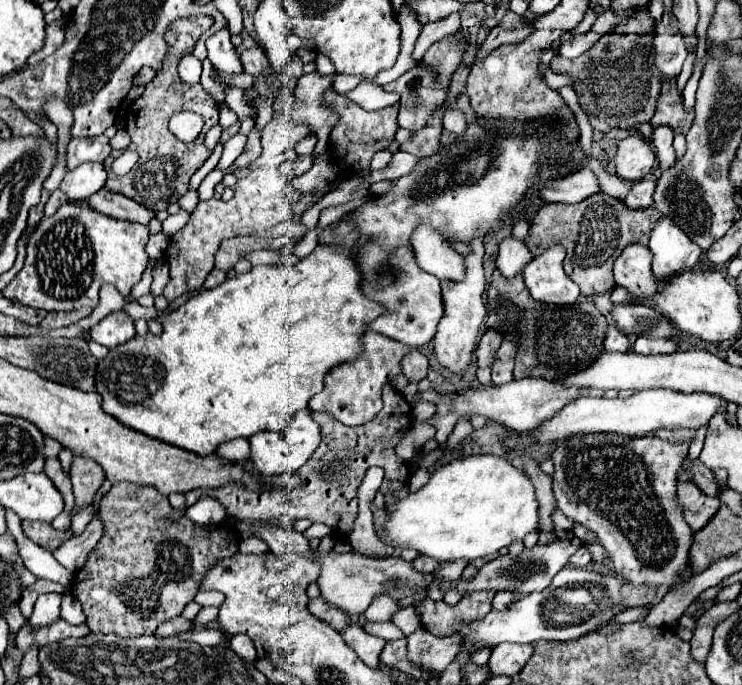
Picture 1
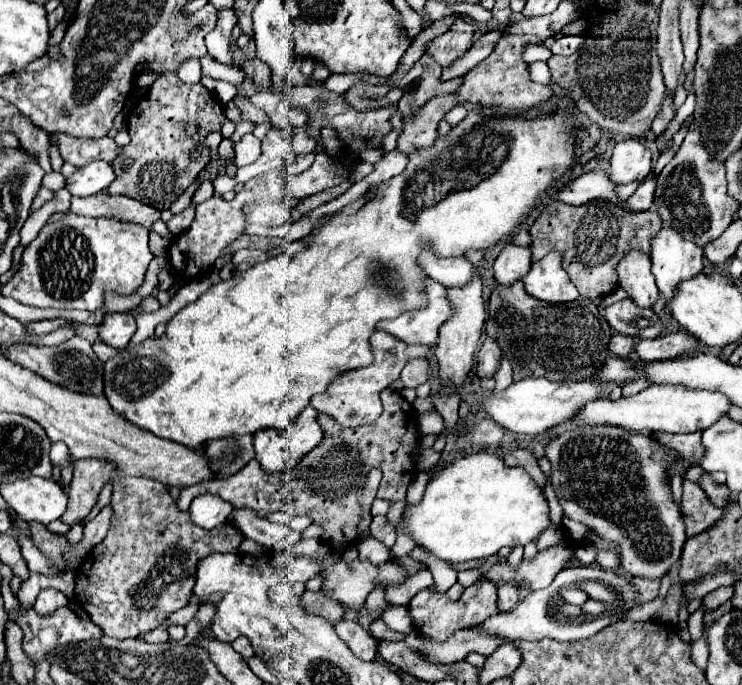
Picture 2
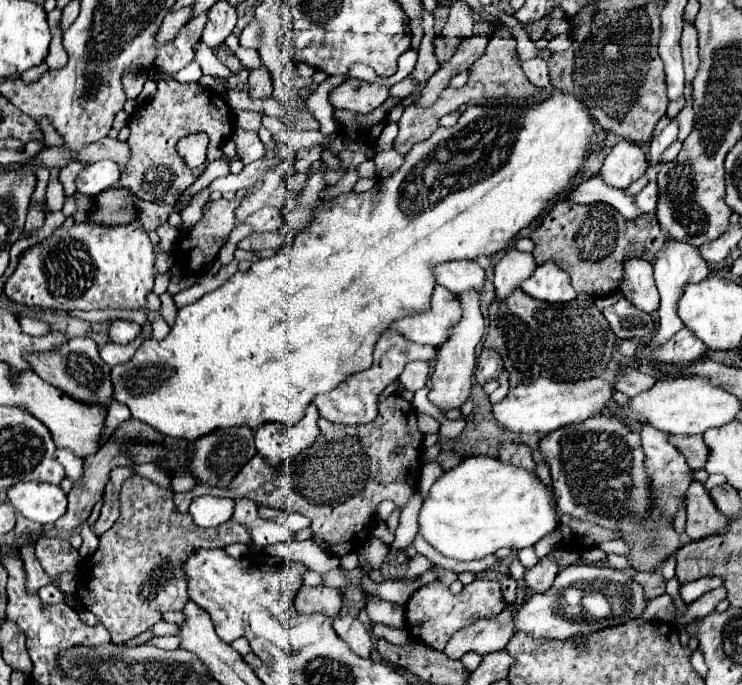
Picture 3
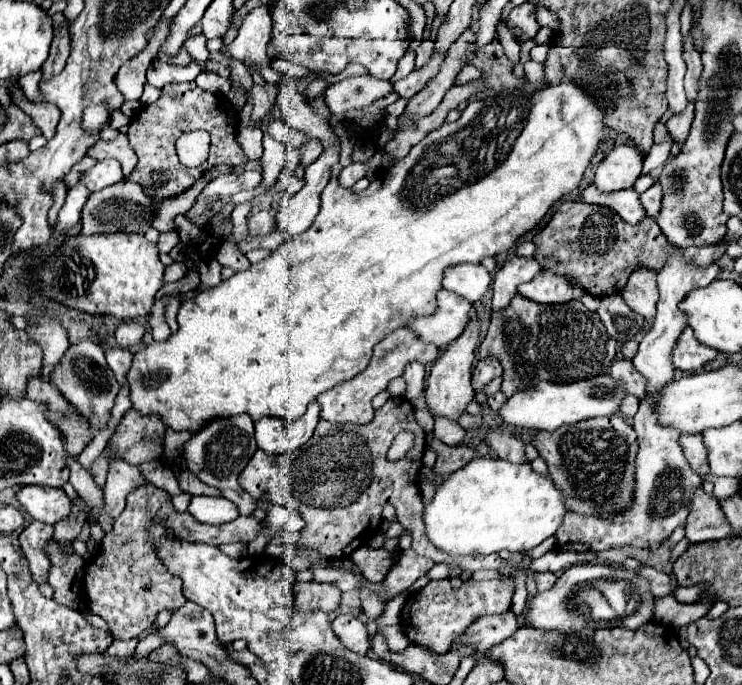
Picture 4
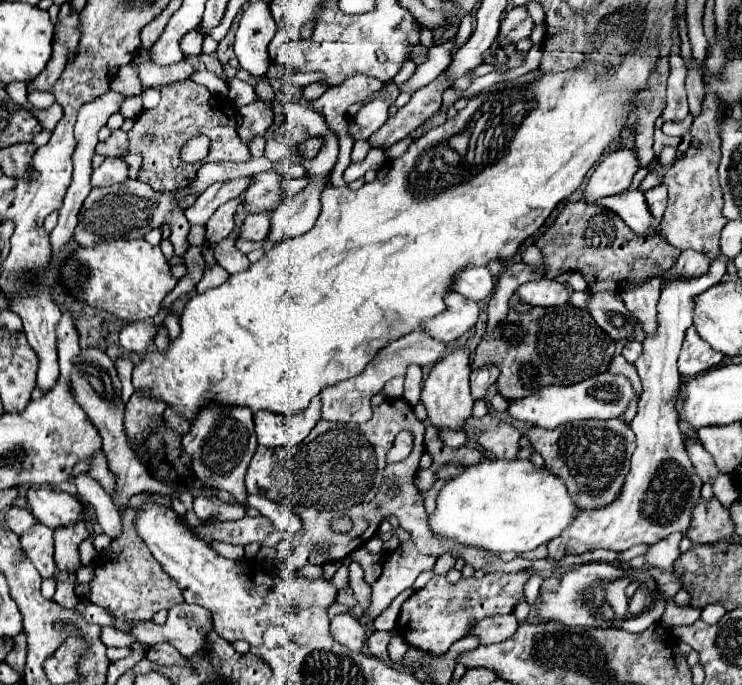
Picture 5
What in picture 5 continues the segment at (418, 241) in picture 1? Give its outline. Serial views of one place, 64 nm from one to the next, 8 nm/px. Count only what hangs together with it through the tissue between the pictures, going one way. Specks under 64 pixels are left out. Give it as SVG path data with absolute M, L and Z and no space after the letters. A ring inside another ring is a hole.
M470 268L456 278L452 288L462 296L480 302L494 294L494 286L496 286L496 278L490 274L488 268Z

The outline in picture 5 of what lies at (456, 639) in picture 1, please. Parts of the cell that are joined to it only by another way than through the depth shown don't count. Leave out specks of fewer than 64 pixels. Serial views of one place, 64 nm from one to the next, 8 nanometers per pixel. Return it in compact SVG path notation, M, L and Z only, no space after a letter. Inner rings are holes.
M514 614L508 616L494 616L494 618L484 618L472 628L472 634L478 636L480 644L498 644L514 636L518 630L518 620Z

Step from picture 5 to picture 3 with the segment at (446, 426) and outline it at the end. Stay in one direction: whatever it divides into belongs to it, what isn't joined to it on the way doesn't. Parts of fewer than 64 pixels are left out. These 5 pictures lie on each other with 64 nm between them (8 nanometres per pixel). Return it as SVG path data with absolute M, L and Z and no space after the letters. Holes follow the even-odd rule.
M466 292L458 298L460 298L462 310L464 310L462 320L452 328L450 338L438 348L436 366L434 366L434 372L430 376L432 388L428 392L428 400L432 404L436 404L442 412L448 412L452 408L460 410L460 406L470 398L472 374L474 374L474 366L476 366L476 346L478 346L478 342L482 340L482 334L484 334L484 320L482 320L482 312L480 312L478 294Z

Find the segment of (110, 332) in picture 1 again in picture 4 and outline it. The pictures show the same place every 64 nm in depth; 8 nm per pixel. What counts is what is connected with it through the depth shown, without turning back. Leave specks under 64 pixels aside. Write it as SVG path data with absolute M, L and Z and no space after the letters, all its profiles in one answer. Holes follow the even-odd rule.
M126 320L126 322L122 322L122 324L118 326L118 330L116 330L116 342L118 342L122 348L140 346L144 334L146 334L146 326L144 326L144 324L134 322L134 320Z

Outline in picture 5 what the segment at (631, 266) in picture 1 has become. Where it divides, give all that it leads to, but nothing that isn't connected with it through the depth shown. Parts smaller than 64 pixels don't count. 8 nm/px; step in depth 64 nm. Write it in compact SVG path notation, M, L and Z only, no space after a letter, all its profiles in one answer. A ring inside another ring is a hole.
M654 276L638 284L626 286L622 292L624 304L630 310L630 314L638 320L646 336L652 336L654 330L658 328L658 298L660 298L660 286L662 278Z

